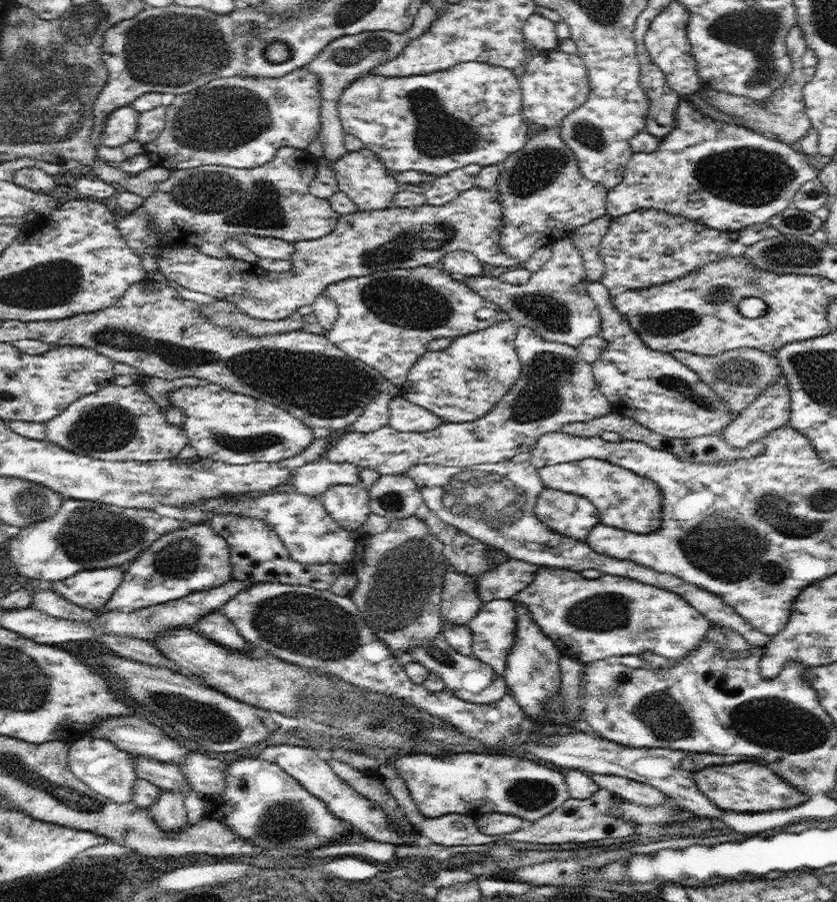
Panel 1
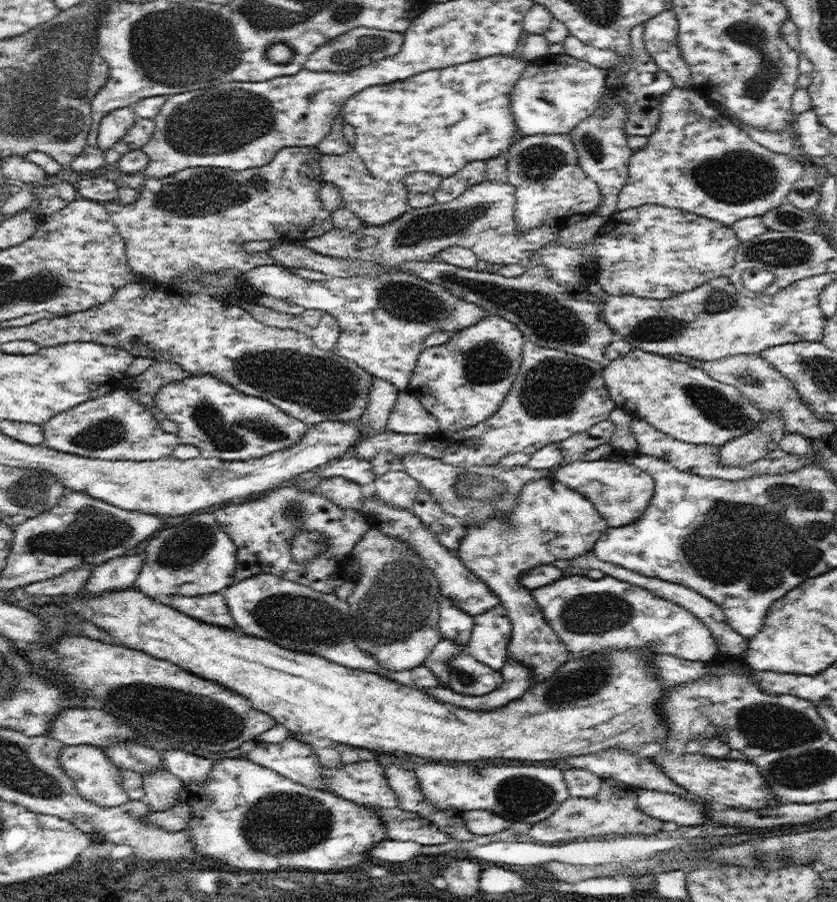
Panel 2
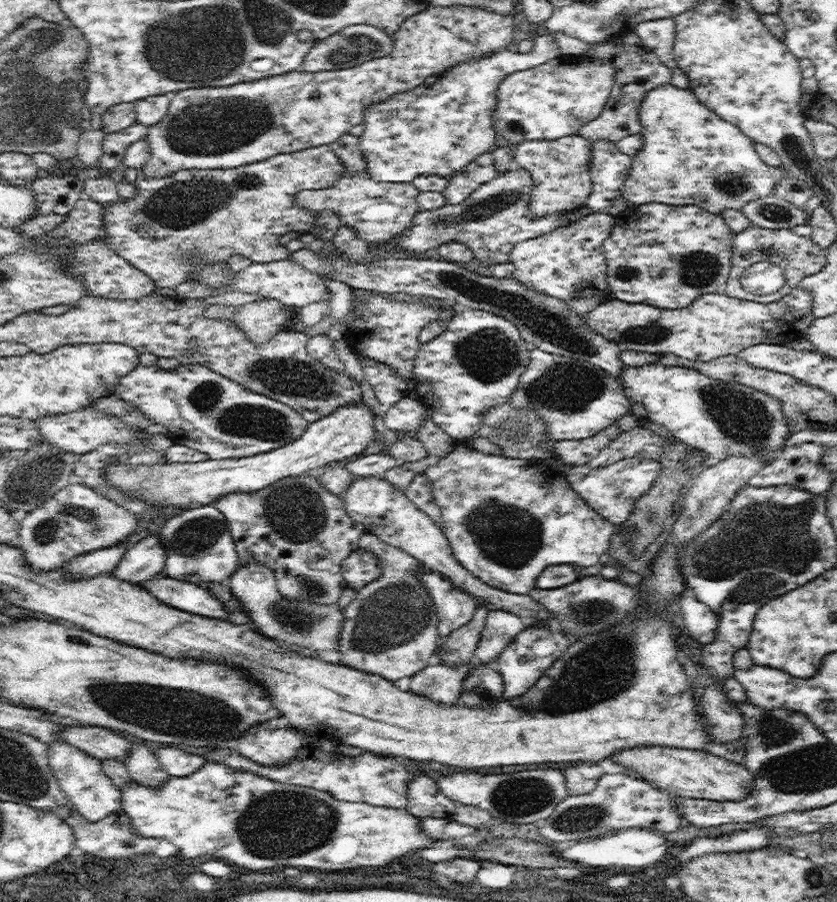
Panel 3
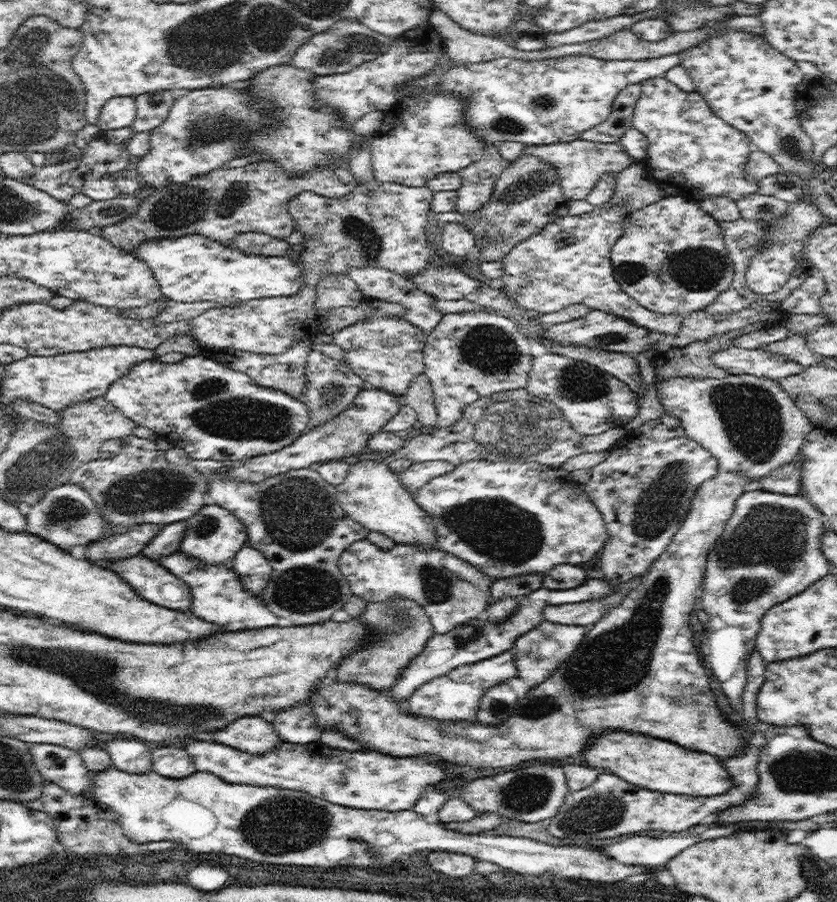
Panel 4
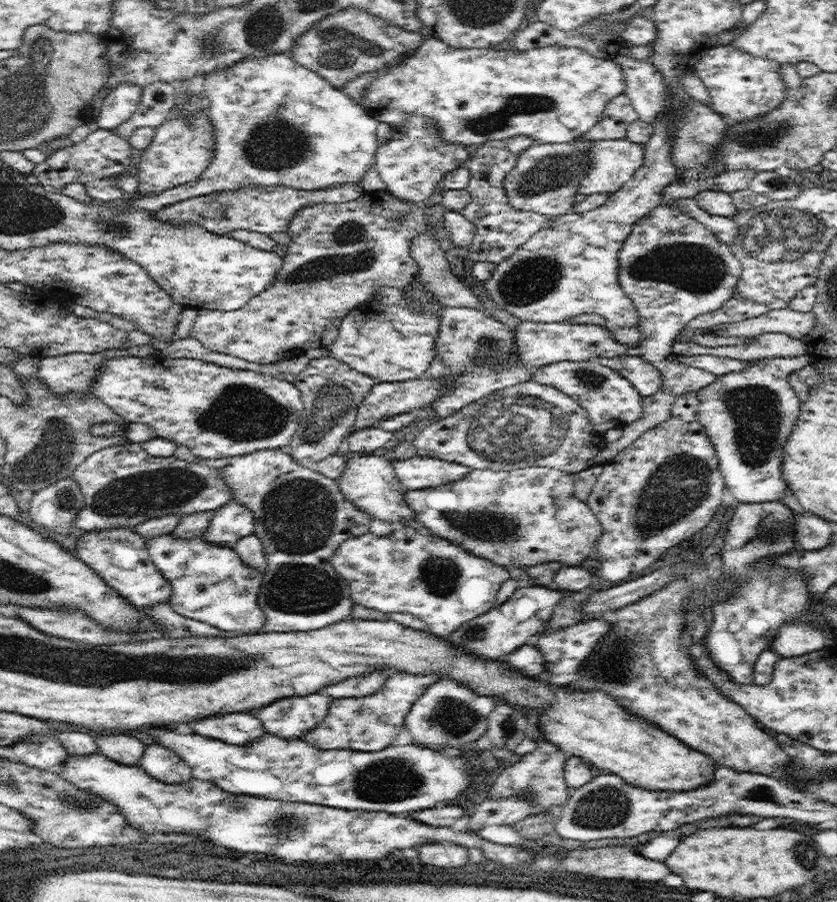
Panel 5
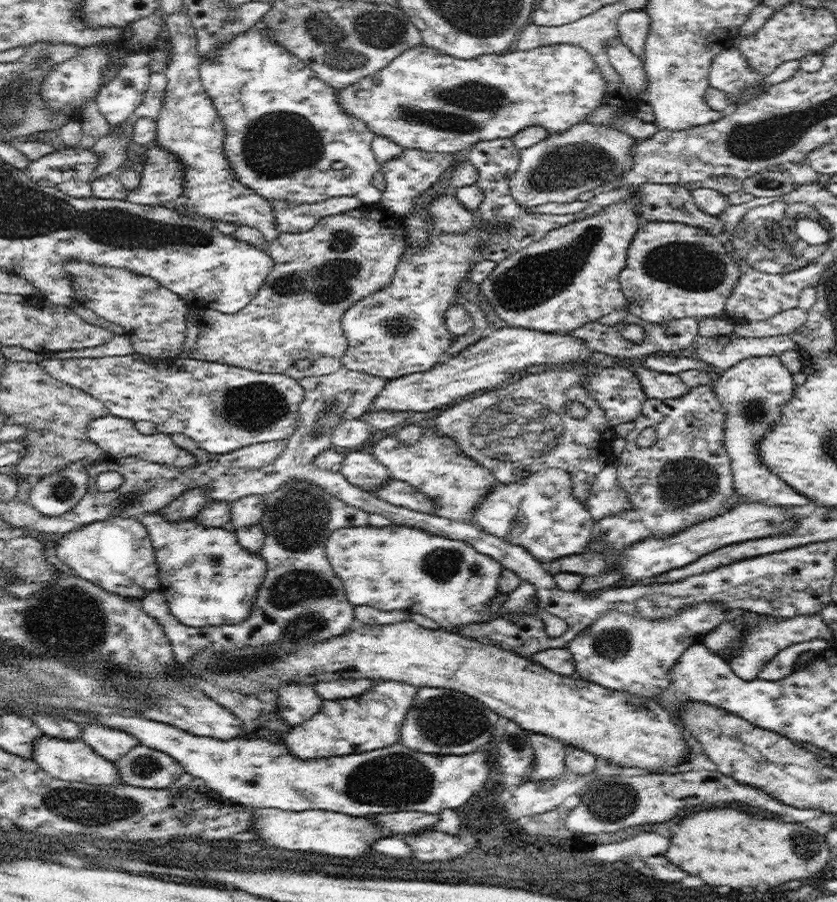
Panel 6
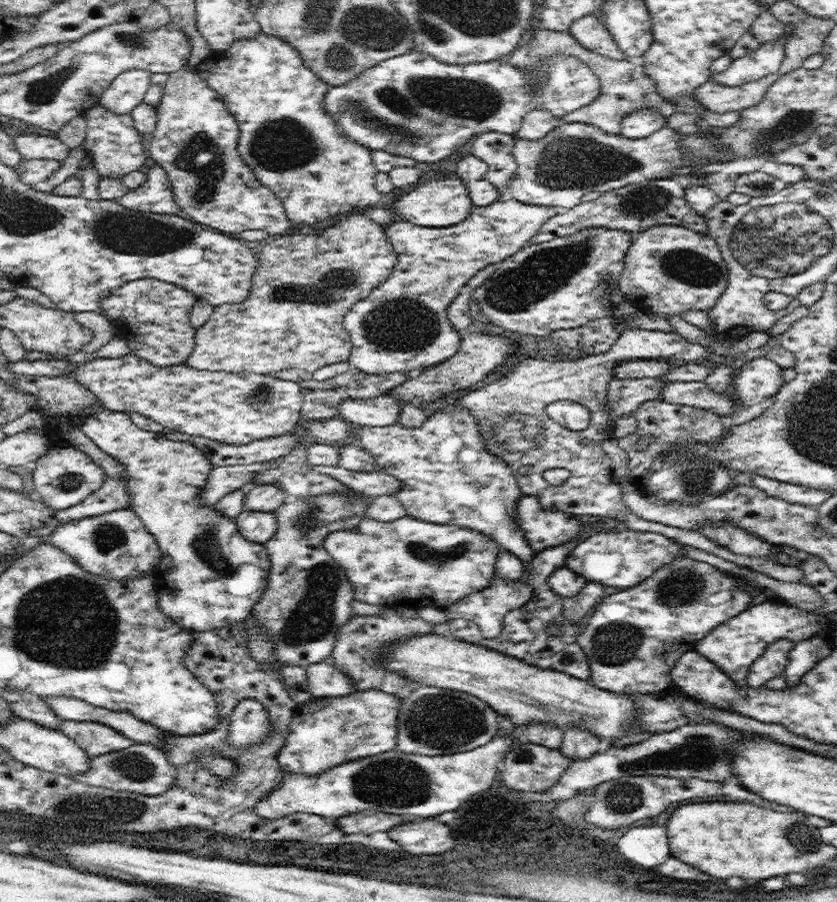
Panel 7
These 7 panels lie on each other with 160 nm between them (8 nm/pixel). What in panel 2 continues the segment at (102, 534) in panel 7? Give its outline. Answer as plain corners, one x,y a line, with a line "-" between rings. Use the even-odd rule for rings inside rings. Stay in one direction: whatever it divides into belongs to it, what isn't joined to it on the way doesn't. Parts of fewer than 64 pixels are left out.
223,592
198,596
172,595
168,603
175,610
204,623
238,629
230,616

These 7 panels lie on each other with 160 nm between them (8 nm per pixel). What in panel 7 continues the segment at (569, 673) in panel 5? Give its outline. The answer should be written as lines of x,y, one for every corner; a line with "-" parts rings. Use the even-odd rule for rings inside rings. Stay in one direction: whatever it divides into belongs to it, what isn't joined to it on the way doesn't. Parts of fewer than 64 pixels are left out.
684,555
671,563
663,564
636,586
602,597
595,604
593,618
575,642
586,653
591,670
590,677
598,688
627,695
649,695
660,692
673,683
671,670
684,652
694,650
698,641
714,627
740,615
756,601
752,587
745,589
729,573

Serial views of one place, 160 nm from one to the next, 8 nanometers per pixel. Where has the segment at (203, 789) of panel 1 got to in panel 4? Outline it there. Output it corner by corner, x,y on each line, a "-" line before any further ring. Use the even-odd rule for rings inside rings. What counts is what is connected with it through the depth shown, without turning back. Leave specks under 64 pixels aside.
161,746
151,749
152,770
172,779
186,778
194,774
196,765
186,749

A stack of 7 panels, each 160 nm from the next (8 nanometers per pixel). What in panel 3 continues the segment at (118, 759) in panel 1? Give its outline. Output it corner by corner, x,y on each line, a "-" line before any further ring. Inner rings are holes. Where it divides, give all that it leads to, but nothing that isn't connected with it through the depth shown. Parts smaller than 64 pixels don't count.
62,740
51,742
48,749
48,764
57,778
59,787
69,798
72,806
86,817
86,820
102,820
112,812
122,812
121,788
103,773
101,760
86,754

